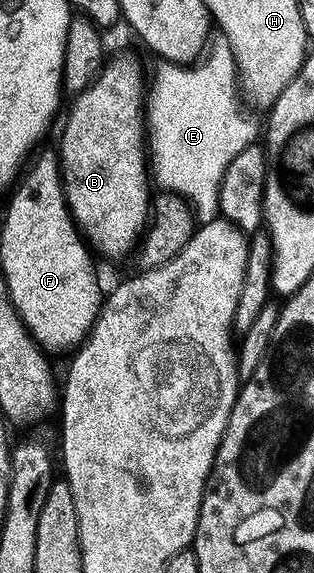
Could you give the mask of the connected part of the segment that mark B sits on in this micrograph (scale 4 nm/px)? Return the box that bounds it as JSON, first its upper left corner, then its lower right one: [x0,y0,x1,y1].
[57,53,153,257]

